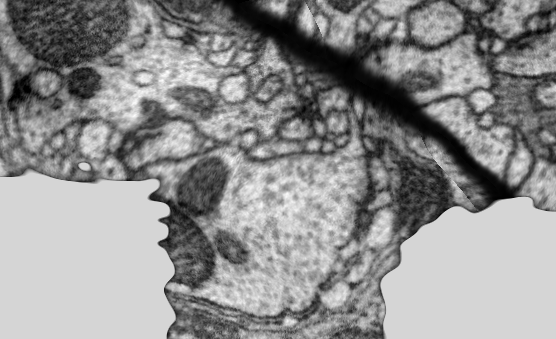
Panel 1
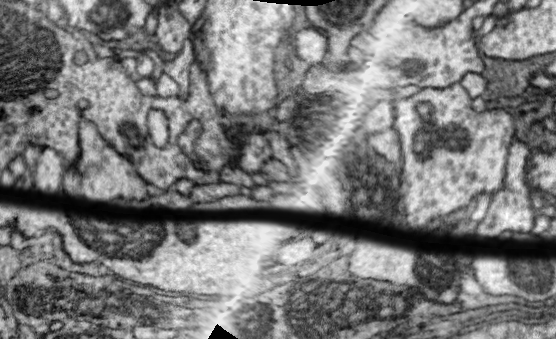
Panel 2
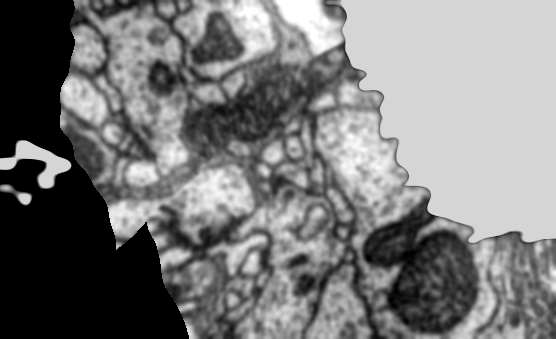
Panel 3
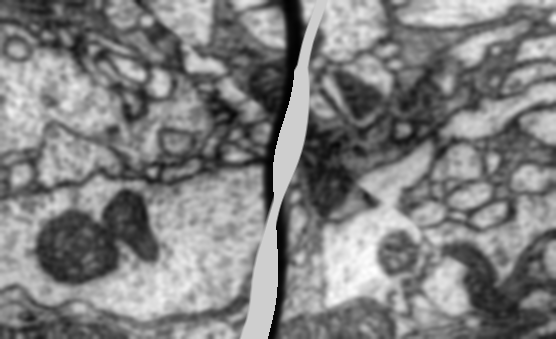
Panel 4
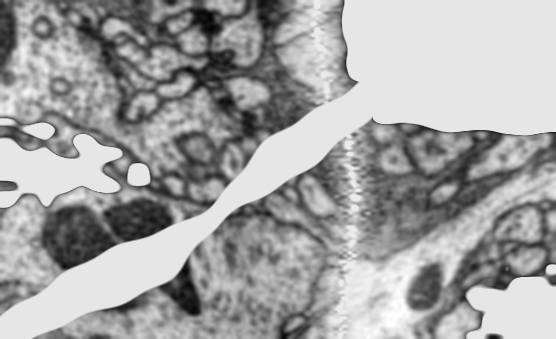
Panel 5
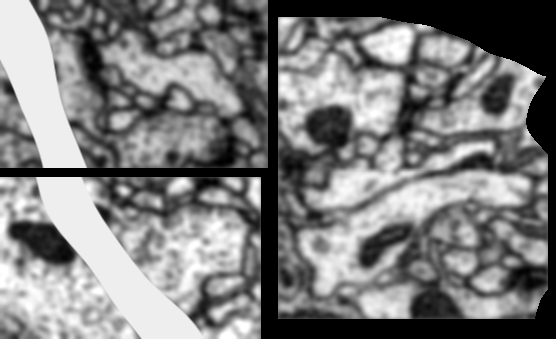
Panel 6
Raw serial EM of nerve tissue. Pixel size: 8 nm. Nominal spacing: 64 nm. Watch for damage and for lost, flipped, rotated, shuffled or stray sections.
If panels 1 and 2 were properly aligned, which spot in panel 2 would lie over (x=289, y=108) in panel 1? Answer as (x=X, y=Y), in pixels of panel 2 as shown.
(x=215, y=154)

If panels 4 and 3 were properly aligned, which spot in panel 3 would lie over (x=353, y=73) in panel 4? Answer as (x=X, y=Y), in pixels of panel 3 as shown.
(x=197, y=41)

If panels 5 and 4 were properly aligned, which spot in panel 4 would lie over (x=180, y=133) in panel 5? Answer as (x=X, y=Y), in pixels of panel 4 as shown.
(x=170, y=134)

